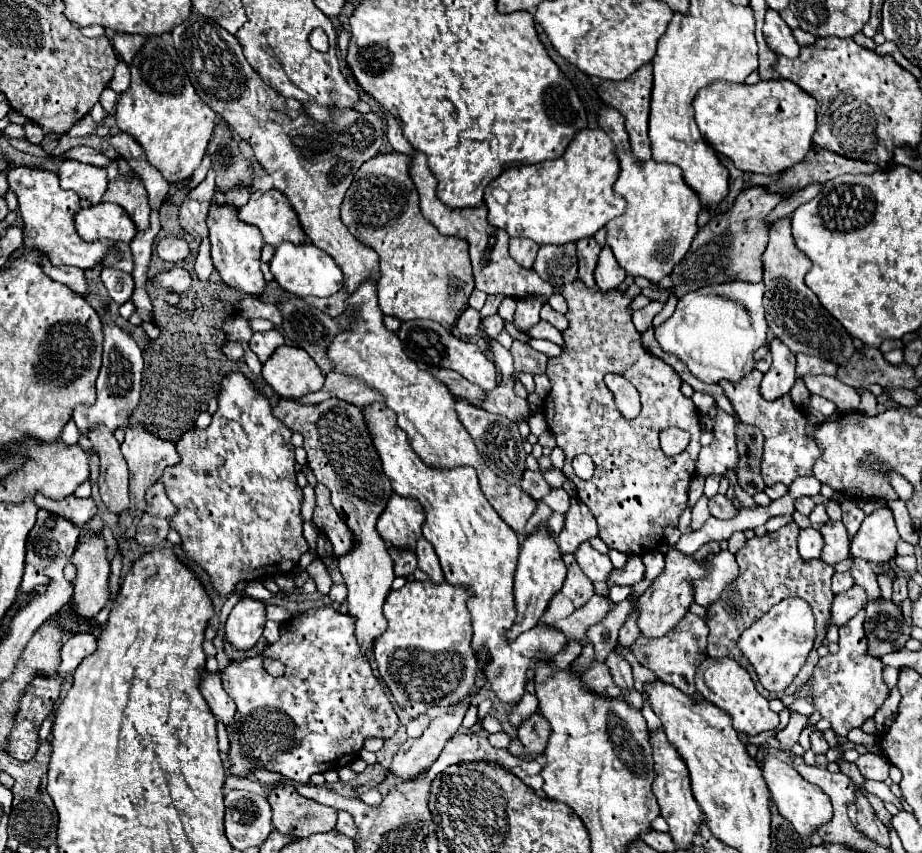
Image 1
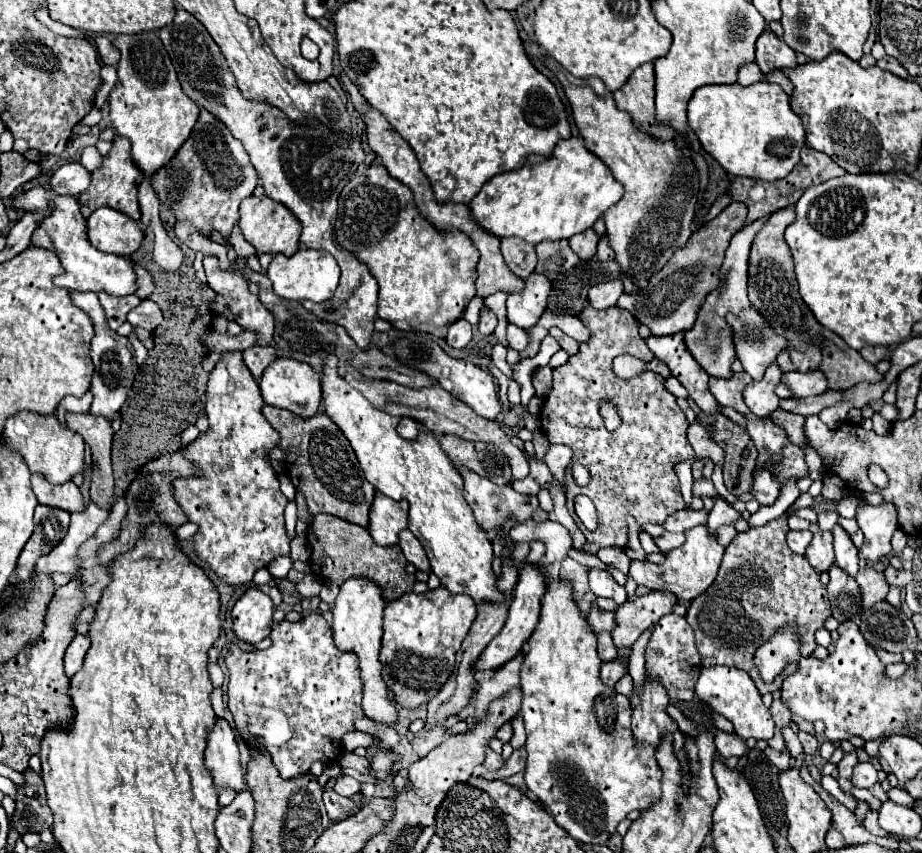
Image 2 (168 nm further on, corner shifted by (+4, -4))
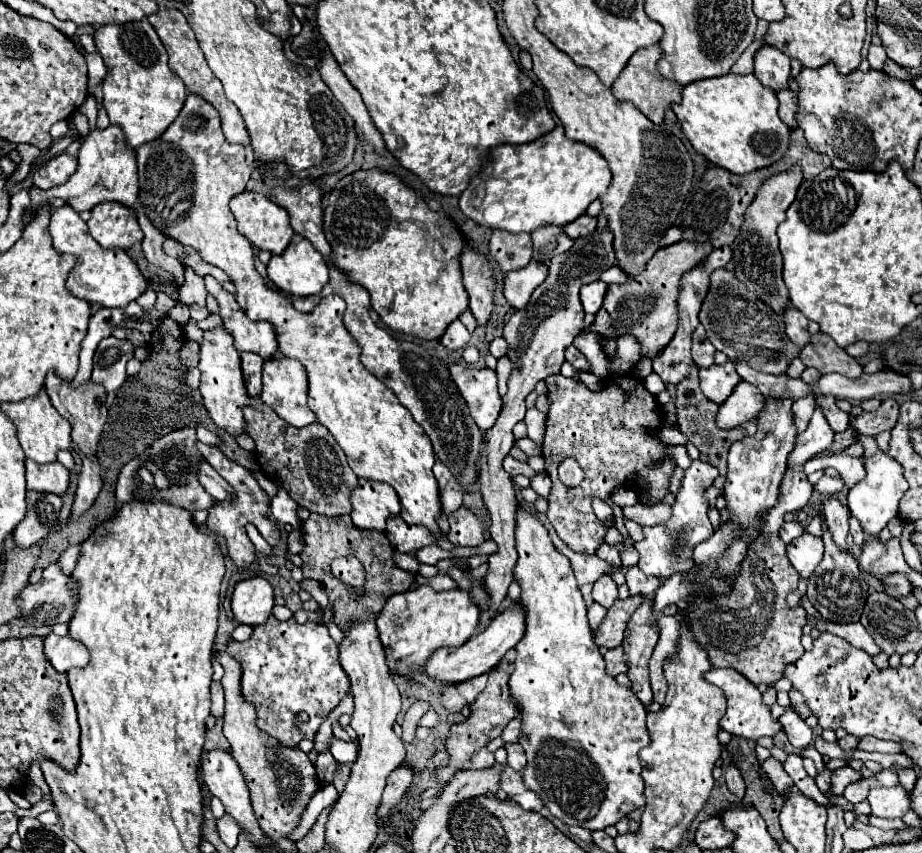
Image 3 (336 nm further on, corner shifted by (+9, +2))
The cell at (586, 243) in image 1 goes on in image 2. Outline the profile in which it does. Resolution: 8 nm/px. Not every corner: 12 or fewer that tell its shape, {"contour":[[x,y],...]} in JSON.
{"contour":[[593,230],[569,238],[571,250],[585,262],[595,256]]}

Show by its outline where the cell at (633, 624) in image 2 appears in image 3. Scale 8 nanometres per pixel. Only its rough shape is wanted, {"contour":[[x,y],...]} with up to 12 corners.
{"contour":[[642,596],[616,600],[594,642],[604,648],[620,646],[626,624],[642,604]]}

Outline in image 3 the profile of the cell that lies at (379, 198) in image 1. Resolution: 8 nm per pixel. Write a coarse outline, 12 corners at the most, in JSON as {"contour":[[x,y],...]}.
{"contour":[[398,176],[324,208],[332,260],[396,332],[468,310],[462,234]]}

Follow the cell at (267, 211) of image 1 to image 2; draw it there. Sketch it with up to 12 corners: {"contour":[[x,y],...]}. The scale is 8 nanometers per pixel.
{"contour":[[265,194],[241,202],[239,228],[259,254],[293,256],[301,224]]}

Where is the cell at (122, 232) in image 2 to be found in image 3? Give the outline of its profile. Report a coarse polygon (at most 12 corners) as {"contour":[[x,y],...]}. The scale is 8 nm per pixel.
{"contour":[[104,202],[88,228],[102,248],[142,242],[136,212]]}

